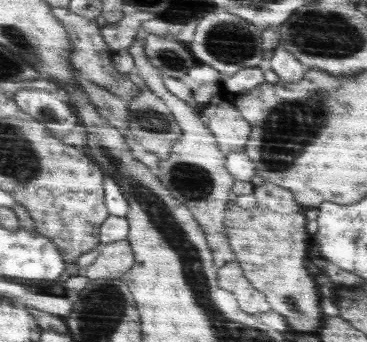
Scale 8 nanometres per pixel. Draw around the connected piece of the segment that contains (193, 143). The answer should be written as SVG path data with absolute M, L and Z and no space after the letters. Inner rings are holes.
M140 32L136 35L127 52L134 60L139 78L142 78L148 88L165 102L181 129L181 136L174 141L168 158L160 159L156 168L157 175L170 189L171 195L191 209L195 219L199 221L200 228L203 228L203 231L207 233L207 243L211 245L211 251L214 253L215 268L219 270L236 258L226 231L227 205L230 200L230 190L234 190L232 188L234 177L228 172L227 155L219 147L214 134L206 124L198 122L198 120L203 120L199 109L180 97L174 96L164 84L164 75L161 70L148 60L147 54L144 52L145 34L145 32Z

